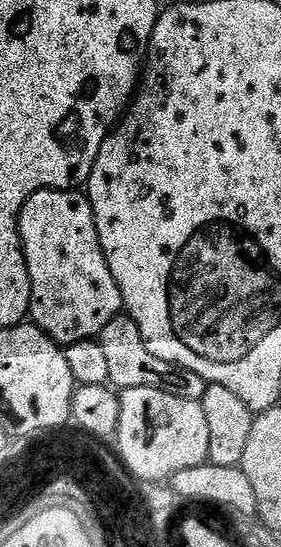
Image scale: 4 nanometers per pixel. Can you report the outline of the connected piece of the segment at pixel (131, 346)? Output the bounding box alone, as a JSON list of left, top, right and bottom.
[96,313,207,403]

